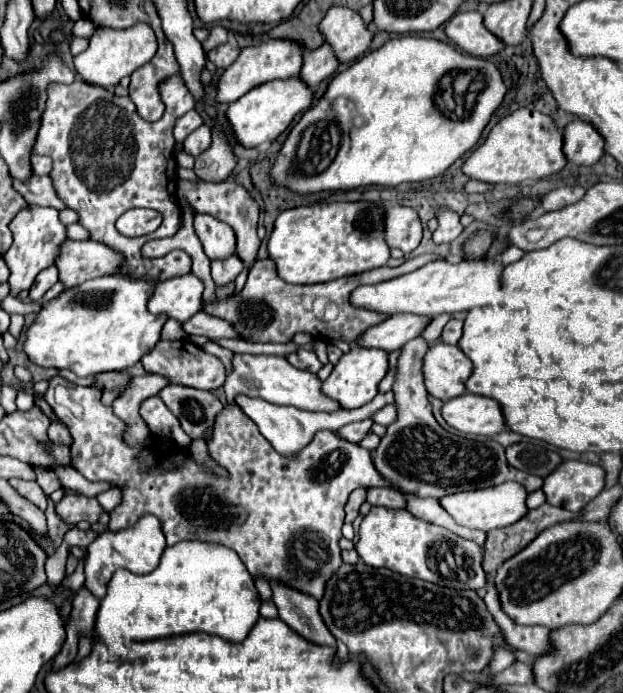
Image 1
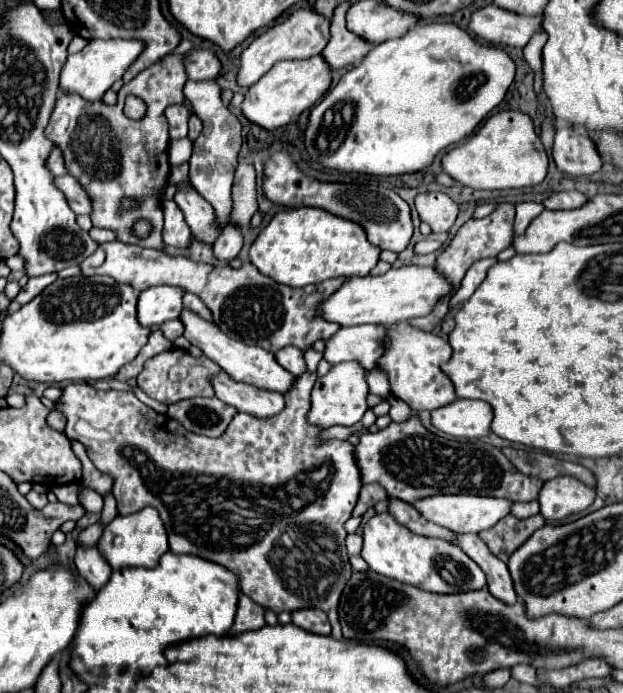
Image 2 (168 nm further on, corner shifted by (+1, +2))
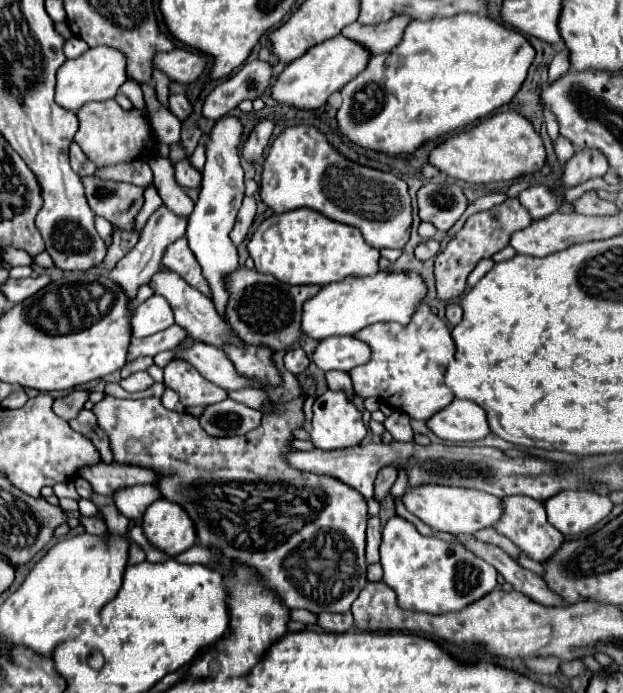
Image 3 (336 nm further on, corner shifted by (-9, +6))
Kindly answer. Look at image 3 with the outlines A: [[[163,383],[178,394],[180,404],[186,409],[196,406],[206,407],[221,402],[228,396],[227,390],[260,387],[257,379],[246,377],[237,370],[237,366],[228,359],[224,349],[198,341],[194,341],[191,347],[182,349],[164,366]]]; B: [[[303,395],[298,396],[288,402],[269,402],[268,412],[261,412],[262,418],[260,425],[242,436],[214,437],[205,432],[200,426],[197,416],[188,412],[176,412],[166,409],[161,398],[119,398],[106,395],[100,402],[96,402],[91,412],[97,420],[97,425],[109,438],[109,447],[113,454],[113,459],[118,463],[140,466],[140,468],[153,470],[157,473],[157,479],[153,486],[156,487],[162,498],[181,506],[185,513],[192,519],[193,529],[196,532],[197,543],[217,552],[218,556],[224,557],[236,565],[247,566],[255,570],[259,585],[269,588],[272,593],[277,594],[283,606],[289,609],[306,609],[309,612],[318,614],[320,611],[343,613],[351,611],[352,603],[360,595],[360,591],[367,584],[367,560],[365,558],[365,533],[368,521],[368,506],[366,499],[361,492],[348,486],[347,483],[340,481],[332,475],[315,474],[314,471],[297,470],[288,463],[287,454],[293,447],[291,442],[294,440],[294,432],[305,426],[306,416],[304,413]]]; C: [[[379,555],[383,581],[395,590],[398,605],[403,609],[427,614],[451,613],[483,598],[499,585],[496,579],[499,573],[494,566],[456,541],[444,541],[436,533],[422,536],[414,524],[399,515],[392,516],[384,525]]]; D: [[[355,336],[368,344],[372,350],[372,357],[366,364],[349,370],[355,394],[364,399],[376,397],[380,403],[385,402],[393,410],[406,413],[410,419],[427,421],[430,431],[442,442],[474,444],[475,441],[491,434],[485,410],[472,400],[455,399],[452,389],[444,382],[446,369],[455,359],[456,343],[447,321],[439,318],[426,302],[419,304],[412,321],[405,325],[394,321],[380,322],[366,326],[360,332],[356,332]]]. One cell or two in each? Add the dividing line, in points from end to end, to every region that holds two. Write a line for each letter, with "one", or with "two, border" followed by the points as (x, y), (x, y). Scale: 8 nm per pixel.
A: two, border (176, 357), (186, 359), (207, 379), (226, 391)
B: one
C: one
D: two, border (454, 399), (440, 409), (426, 420)

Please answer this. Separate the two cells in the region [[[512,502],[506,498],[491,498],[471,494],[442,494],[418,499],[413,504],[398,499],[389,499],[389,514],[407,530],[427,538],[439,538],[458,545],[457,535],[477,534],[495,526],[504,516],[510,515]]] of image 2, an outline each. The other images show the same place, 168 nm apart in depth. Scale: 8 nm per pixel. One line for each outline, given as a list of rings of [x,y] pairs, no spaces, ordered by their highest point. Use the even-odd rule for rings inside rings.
[[[442,494],[418,499],[411,506],[428,522],[456,532],[457,535],[478,535],[482,530],[488,530],[491,526],[495,526],[504,516],[510,515],[512,502],[506,498],[491,498],[471,494]]]
[[[389,499],[389,514],[392,514],[399,524],[406,526],[406,529],[412,531],[413,534],[427,538],[439,538],[450,542],[450,544],[458,545],[456,532],[428,522],[406,501]]]

